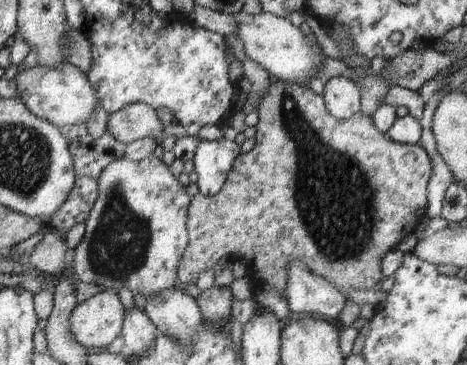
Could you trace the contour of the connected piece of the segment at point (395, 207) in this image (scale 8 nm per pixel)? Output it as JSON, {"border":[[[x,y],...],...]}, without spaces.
{"border":[[[273,80],[273,83],[268,86],[268,92],[264,94],[264,98],[259,103],[260,105],[257,107],[259,122],[254,148],[246,154],[241,153],[234,160],[226,183],[218,194],[203,196],[198,193],[189,203],[186,216],[189,242],[186,251],[182,254],[182,260],[178,264],[177,278],[184,284],[196,284],[205,271],[213,271],[217,267],[221,258],[227,258],[230,262],[243,260],[247,267],[245,277],[250,278],[250,282],[254,286],[254,293],[262,285],[268,285],[286,299],[284,292],[287,288],[288,264],[294,260],[300,260],[300,262],[304,262],[304,268],[308,268],[312,274],[318,274],[324,280],[328,280],[330,285],[334,286],[344,298],[348,299],[350,292],[356,292],[356,290],[364,291],[379,287],[385,279],[381,270],[382,258],[395,249],[402,239],[414,234],[416,226],[422,224],[422,220],[426,216],[428,184],[432,176],[430,156],[426,154],[426,150],[422,146],[399,144],[390,140],[385,133],[376,128],[370,115],[359,113],[346,120],[336,119],[326,108],[325,101],[321,96],[315,94],[307,85],[300,86],[296,83],[288,84],[288,82]]]}

